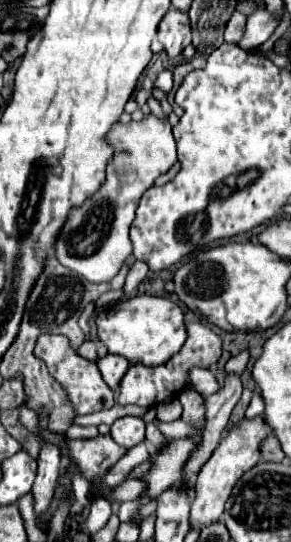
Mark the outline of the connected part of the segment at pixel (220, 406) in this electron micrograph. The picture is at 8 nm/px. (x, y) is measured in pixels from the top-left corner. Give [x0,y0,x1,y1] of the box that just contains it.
[184,373,242,481]

